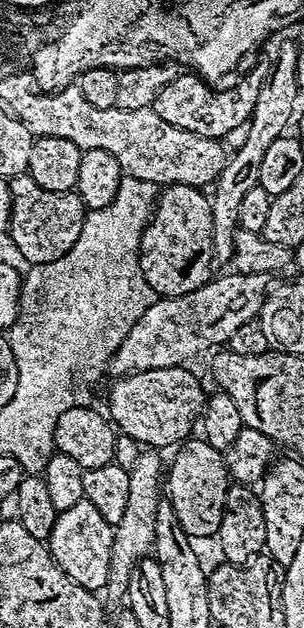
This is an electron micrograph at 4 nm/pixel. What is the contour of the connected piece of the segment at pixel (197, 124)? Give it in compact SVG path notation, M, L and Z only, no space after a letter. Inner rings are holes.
M261 63L253 66L232 89L215 89L219 87L212 87L203 77L191 71L183 71L173 79L173 83L165 83L165 87L157 91L153 108L157 115L161 115L161 119L165 119L165 123L173 123L173 127L223 139L226 133L234 129L242 130L251 120L253 107L257 103L257 91L261 91L266 74L267 65Z

